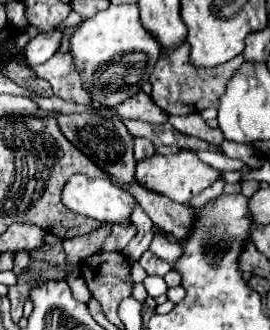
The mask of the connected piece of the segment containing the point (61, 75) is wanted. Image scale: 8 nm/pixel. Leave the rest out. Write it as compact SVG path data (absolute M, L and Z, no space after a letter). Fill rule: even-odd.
M56 52L56 56L52 56L48 62L30 68L38 78L48 80L54 88L54 96L62 98L62 100L70 100L82 106L90 106L92 98L90 92L84 90L82 82L80 82L80 72L76 68L76 64L72 64L72 56L68 56L68 52Z

